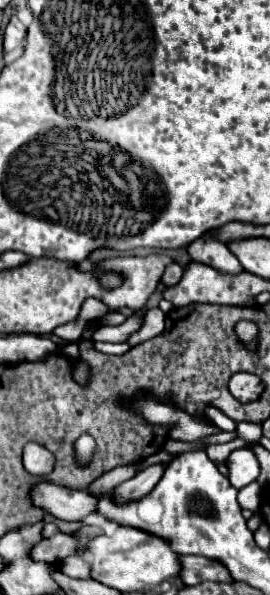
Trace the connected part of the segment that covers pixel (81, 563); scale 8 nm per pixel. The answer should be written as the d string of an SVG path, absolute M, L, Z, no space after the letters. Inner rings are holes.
M73 554L73 556L67 556L67 560L63 560L63 564L59 564L59 570L71 578L89 578L87 572L89 572L89 564L83 556L79 554Z

